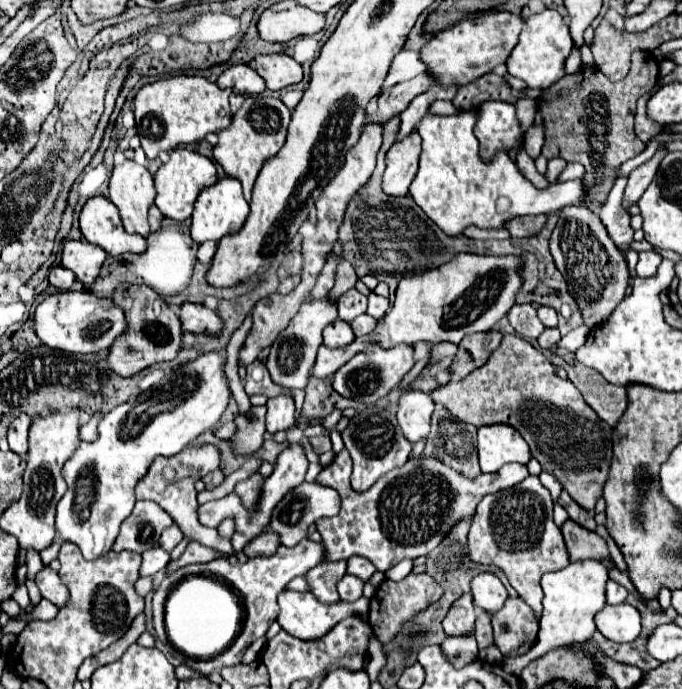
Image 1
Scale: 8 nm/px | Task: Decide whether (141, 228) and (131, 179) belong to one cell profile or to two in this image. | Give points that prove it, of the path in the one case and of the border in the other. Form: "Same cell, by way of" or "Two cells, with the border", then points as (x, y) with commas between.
Same cell, by way of (131, 212)

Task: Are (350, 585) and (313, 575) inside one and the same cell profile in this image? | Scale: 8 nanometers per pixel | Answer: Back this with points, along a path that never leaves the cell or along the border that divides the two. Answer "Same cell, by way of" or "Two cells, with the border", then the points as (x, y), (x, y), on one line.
Two cells, with the border (341, 601), (337, 585), (338, 582), (340, 582), (340, 580), (342, 580), (342, 578), (347, 573)

